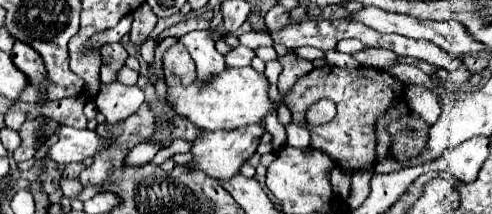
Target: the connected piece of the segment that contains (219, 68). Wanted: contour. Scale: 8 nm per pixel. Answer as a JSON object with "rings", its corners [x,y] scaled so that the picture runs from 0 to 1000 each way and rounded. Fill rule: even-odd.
{"rings":[[[394,140],[382,150],[366,178],[366,196],[382,224],[390,280],[398,290],[398,336],[402,336],[402,383],[427,383],[435,355],[459,327],[455,262],[439,243],[435,196],[427,187],[427,140]]]}

